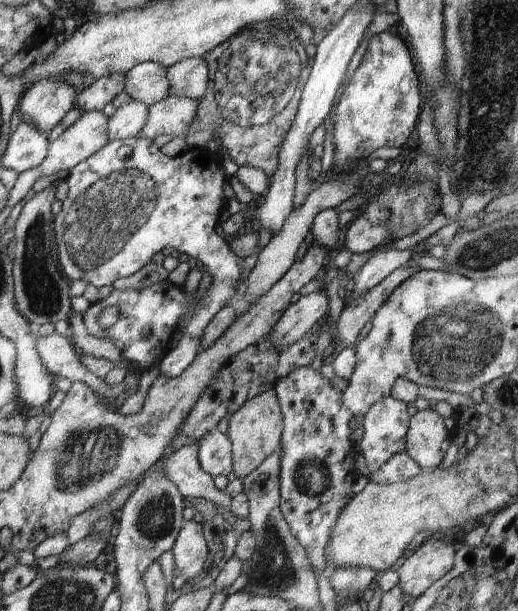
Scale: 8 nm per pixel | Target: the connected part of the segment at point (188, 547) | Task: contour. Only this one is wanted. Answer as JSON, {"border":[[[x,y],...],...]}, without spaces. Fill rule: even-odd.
{"border":[[[191,513],[186,515],[172,549],[176,568],[181,573],[181,581],[178,584],[182,585],[185,585],[186,581],[197,579],[208,553],[202,523],[194,521]]]}

